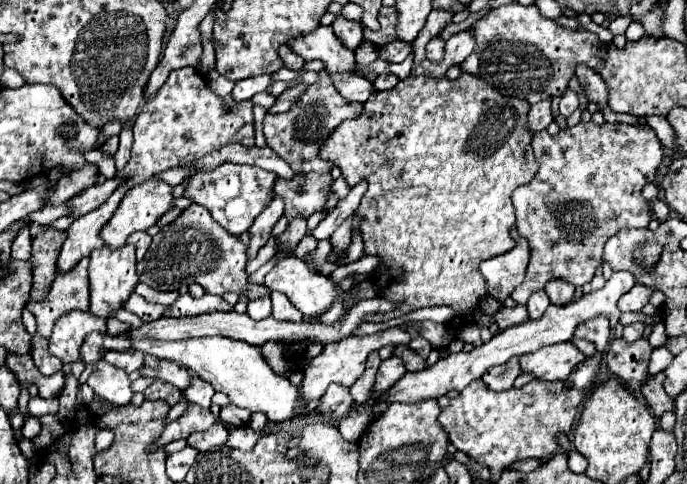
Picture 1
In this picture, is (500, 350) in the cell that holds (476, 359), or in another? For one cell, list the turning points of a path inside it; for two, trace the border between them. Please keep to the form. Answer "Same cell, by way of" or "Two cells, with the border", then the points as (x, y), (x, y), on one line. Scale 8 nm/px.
Same cell, by way of (489, 358)

